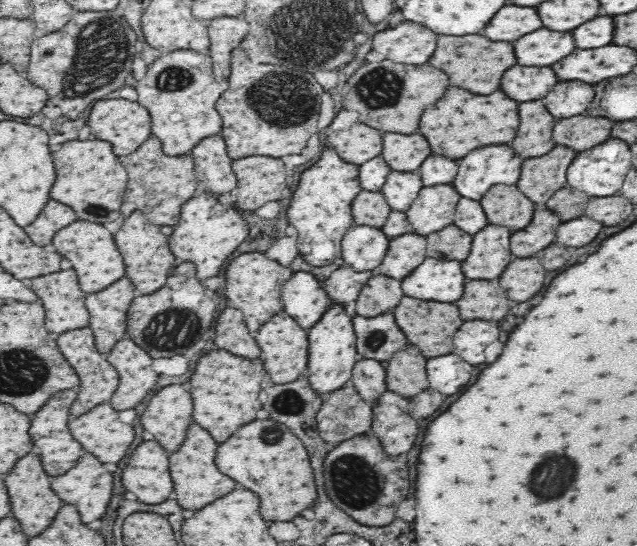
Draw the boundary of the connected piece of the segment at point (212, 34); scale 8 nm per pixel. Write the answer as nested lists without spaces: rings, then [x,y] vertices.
[[[217,18],[209,21],[209,50],[207,53],[213,60],[213,70],[221,76],[229,76],[229,58],[232,51],[241,45],[247,36],[249,23],[239,18]]]

